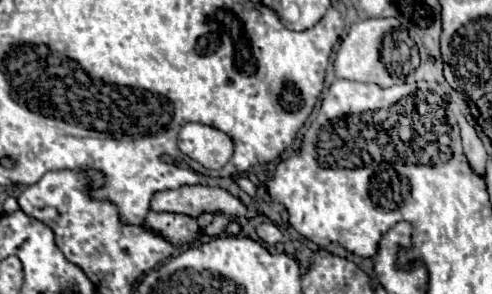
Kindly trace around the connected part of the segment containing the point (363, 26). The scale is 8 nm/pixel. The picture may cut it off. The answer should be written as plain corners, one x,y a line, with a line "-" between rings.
364,19
354,23
348,29
348,35
344,37
338,53
336,53
336,61
334,61
334,71
338,77
342,79
350,79
350,81
364,81
364,83
376,83
380,87
388,87
392,83
398,81
398,77
392,77
386,69
386,63
382,61
380,49
382,49
382,39
388,31
392,31
394,27
398,27
396,19

